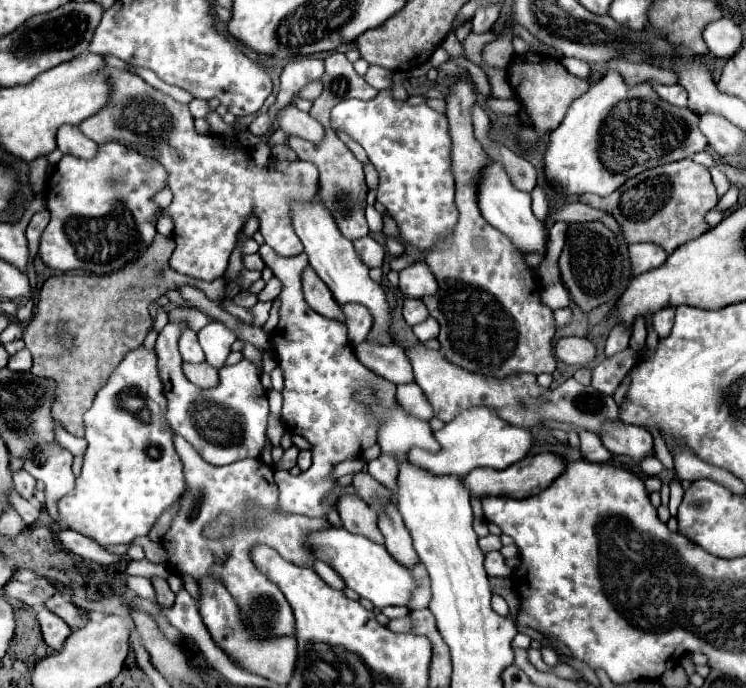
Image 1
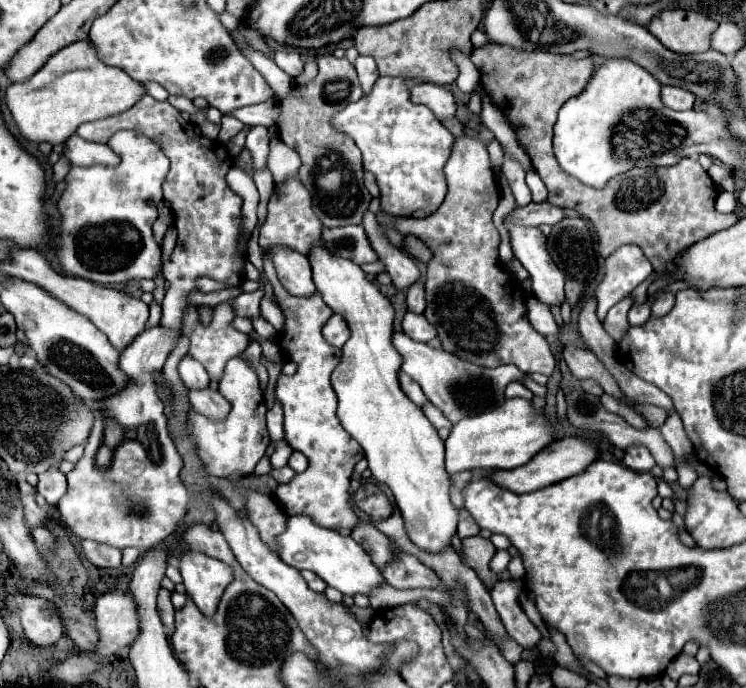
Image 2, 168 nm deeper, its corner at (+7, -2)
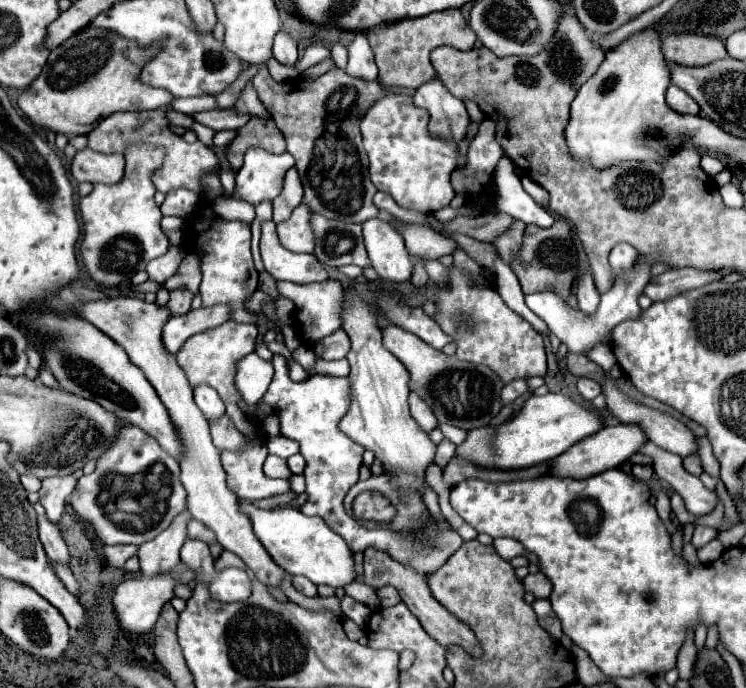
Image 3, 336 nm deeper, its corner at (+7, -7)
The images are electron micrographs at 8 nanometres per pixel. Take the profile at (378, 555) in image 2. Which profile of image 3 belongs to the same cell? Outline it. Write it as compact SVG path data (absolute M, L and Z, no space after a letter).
M368 548L368 550L364 552L364 576L362 576L362 582L368 584L368 586L374 588L374 590L378 590L378 588L382 588L382 586L394 586L394 588L400 592L402 602L404 602L404 604L414 612L414 616L420 620L422 628L424 628L436 642L440 642L444 648L446 648L448 644L460 644L460 646L466 648L470 654L474 654L474 656L480 654L480 648L478 648L478 644L476 644L476 636L470 632L470 628L468 628L466 624L462 624L460 620L456 622L456 620L454 620L456 616L452 616L450 612L446 612L446 608L430 594L430 588L428 588L428 584L426 584L426 578L420 576L420 574L416 574L414 570L402 566L400 562L392 560L388 554L384 554L384 552L376 550L376 548Z

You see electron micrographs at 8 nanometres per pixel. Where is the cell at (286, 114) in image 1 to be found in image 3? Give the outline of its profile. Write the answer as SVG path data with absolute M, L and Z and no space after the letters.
M212 110L190 114L194 122L200 122L212 130L238 130L248 122L248 114L238 114L236 110Z

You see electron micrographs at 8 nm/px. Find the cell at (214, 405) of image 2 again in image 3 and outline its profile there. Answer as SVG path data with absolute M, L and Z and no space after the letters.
M224 414L224 420L220 420L220 424L210 424L210 432L212 432L212 440L214 446L222 452L222 450L230 450L230 452L240 452L242 448L248 446L248 440L244 434L240 434L234 426L234 422L230 422L230 418Z

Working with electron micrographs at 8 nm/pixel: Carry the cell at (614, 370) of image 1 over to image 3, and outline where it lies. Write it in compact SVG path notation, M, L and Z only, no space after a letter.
M580 378L578 380L578 392L586 398L586 400L594 400L600 392L602 392L602 386L590 378Z

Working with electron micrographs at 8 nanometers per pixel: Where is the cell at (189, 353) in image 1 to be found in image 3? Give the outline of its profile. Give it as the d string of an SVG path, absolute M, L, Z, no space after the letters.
M204 384L202 386L196 386L194 400L196 400L198 408L202 410L202 414L206 416L208 422L214 422L214 420L218 420L218 418L224 416L224 402L214 392L214 388L204 386Z

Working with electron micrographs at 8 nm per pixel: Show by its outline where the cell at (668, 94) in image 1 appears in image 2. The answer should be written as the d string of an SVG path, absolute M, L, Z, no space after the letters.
M662 87L662 103L674 111L684 111L694 107L696 97L680 87Z

